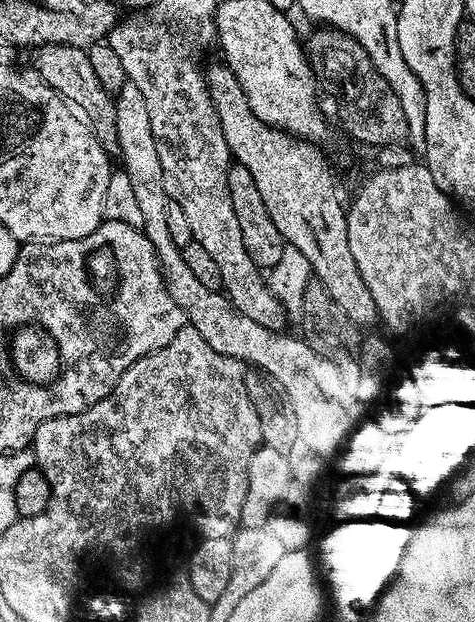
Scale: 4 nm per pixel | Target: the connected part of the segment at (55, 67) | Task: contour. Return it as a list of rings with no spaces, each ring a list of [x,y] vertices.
[[[41,45],[33,53],[36,54],[33,55],[32,61],[30,61],[31,68],[35,69],[37,75],[54,92],[60,94],[69,105],[83,114],[92,130],[92,134],[105,152],[109,155],[115,154],[120,147],[118,127],[114,123],[116,103],[113,94],[107,93],[98,83],[98,75],[94,75],[94,67],[90,67],[87,52],[73,45]]]

